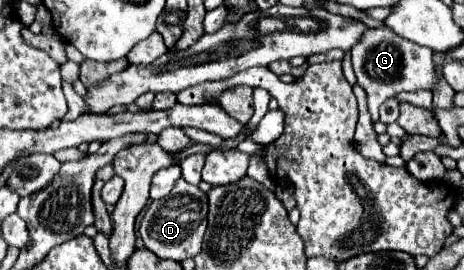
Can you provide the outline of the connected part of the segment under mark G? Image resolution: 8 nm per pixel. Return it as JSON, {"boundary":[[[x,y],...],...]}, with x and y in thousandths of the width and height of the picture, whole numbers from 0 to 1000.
{"boundary":[[[832,100],[793,107],[793,122],[784,122],[780,152],[759,174],[759,248],[772,285],[772,307],[793,344],[793,411],[806,456],[819,448],[815,404],[836,359],[849,359],[862,337],[905,337],[905,330],[935,337],[940,330],[944,270],[931,211],[935,211],[931,181],[897,167],[892,152],[879,152]]]}

